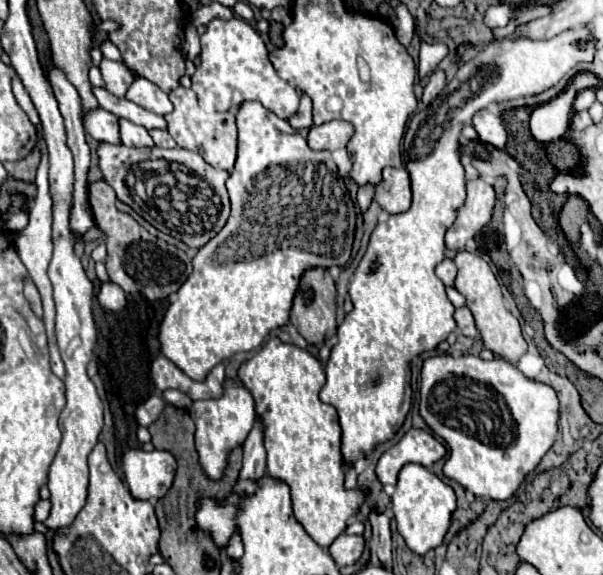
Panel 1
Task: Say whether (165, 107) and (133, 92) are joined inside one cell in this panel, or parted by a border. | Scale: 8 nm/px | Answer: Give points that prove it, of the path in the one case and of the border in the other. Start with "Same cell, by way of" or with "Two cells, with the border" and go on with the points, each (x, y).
Same cell, by way of (150, 100)

